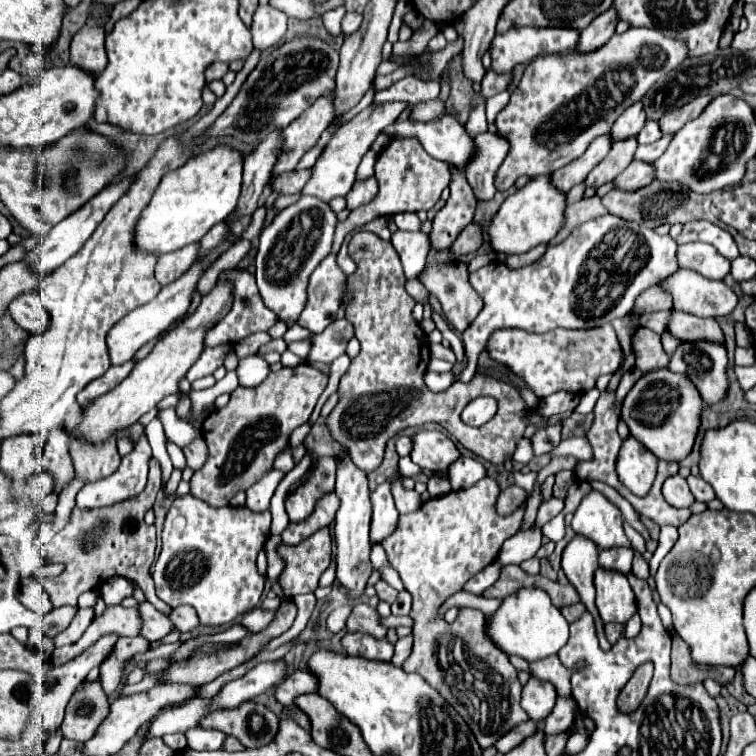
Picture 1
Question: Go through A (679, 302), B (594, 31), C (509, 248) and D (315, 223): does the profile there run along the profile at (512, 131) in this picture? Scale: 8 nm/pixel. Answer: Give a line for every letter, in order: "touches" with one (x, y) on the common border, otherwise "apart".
A: apart
B: touches (595, 49)
C: touches (540, 176)
D: apart

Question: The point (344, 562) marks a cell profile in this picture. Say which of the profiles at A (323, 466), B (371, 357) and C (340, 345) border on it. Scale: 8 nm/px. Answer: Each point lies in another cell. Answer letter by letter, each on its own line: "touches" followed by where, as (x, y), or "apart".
A: touches (335, 474)
B: touches (354, 462)
C: apart

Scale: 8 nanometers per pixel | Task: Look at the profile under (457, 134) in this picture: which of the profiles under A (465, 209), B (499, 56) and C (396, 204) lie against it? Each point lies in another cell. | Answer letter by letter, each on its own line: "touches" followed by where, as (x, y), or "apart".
A: touches (457, 168)
B: apart
C: touches (423, 148)

